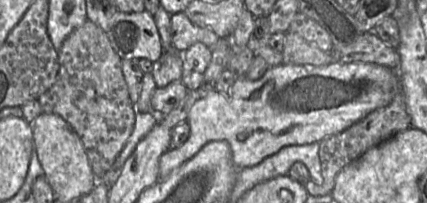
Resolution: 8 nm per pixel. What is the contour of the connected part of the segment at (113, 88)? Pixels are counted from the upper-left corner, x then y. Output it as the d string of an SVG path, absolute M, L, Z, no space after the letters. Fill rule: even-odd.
M88 19L67 36L57 52L59 71L56 81L37 100L42 112L59 115L75 132L83 145L94 176L100 180L112 168L135 124L137 110L130 100L122 72L122 59L111 45L106 32Z

